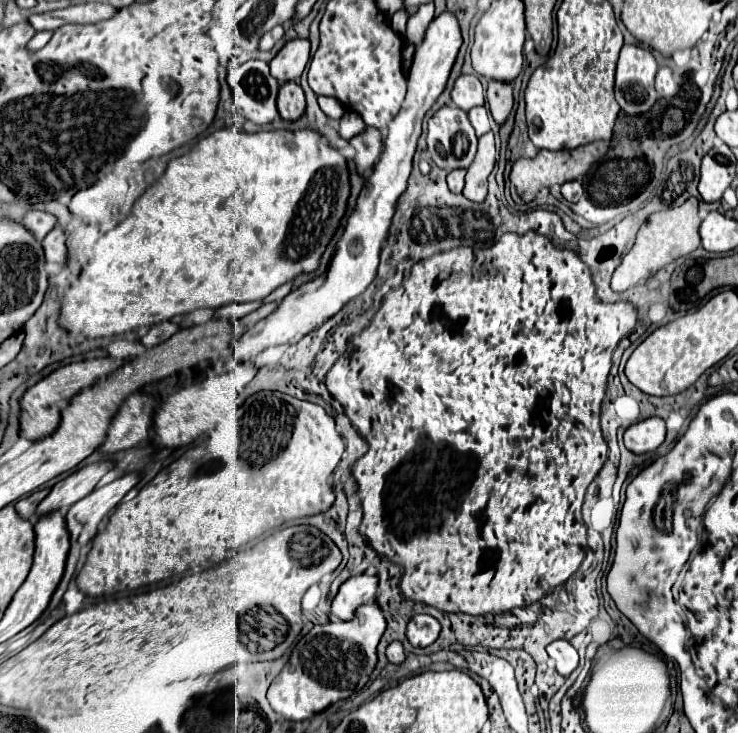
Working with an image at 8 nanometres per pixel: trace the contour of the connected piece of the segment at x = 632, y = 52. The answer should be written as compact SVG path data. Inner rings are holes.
M625 44L621 48L615 74L615 98L623 112L643 114L655 104L655 74L657 62L649 50L635 44Z

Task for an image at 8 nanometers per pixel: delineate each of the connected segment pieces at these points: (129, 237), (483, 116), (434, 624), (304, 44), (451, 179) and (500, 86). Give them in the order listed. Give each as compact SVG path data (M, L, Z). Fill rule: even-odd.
M223 128L207 138L199 140L193 146L193 152L187 156L173 158L165 172L153 182L133 204L131 214L117 224L113 230L103 234L93 254L89 256L87 264L83 266L81 274L71 282L69 290L63 296L63 306L59 310L59 326L67 332L83 334L85 338L105 338L105 336L117 336L129 330L135 330L139 326L153 326L165 320L171 320L173 316L193 312L197 308L221 308L231 302L251 302L251 300L263 300L269 296L275 288L281 284L287 284L295 280L301 272L313 272L319 264L319 258L331 238L331 234L337 230L343 214L345 214L345 202L349 198L349 172L347 172L347 160L331 146L323 144L319 134L313 130L275 130L275 132L257 132L257 134L245 134L235 128Z
M485 106L473 108L469 112L469 120L471 120L471 126L475 128L477 136L483 136L483 134L487 134L491 130L491 126L489 126L489 112L487 112Z
M415 614L411 622L407 624L407 640L413 646L429 646L433 644L441 634L441 624L429 616L429 614Z
M291 40L269 62L271 74L281 82L295 82L301 78L309 60L309 40Z
M453 170L447 176L447 184L451 192L461 192L463 190L463 182L465 182L465 170Z
M489 82L487 102L489 102L489 110L495 118L495 122L497 124L505 122L505 118L509 116L511 108L513 108L511 84L507 84L507 82Z

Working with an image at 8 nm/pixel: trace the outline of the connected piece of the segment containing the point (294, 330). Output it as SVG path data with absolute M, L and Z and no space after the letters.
M443 12L439 18L433 18L433 22L427 28L425 40L421 46L417 46L413 64L407 78L407 96L399 110L399 114L393 118L391 126L387 126L385 136L385 148L375 164L373 172L365 178L365 186L357 198L357 206L353 214L347 218L345 230L337 242L333 260L329 262L329 268L325 274L315 276L307 284L299 286L297 290L289 292L275 312L271 312L267 318L259 320L255 326L247 328L237 344L235 344L235 356L239 362L253 362L257 354L261 354L269 346L289 346L297 338L303 338L319 326L323 326L325 320L335 316L351 298L357 298L363 294L363 290L373 282L381 258L381 250L389 238L391 220L395 216L395 206L401 194L407 190L407 180L413 170L413 156L417 150L417 140L421 136L421 124L427 114L427 110L437 102L439 94L443 92L451 66L457 58L457 52L461 48L461 30L451 12Z

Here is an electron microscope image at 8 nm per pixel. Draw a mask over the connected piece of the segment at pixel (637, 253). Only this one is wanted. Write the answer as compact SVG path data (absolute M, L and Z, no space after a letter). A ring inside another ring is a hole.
M689 198L677 208L667 208L667 210L651 214L647 218L647 222L639 228L633 248L629 250L629 254L623 258L623 262L613 272L611 290L625 292L627 288L653 276L657 270L661 270L669 262L691 254L701 244L699 224L701 224L701 218L697 216L697 198Z

